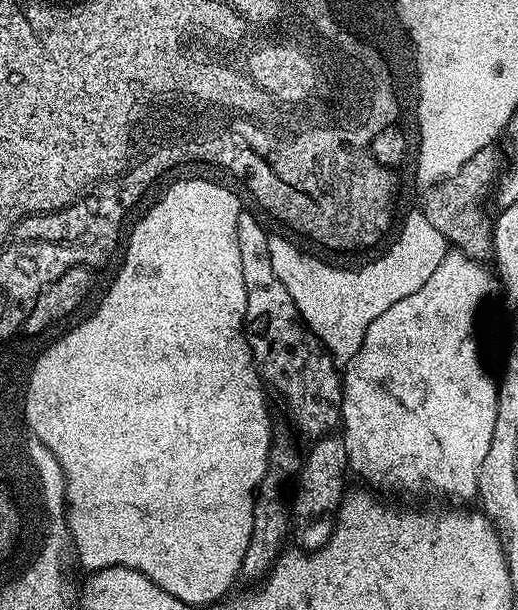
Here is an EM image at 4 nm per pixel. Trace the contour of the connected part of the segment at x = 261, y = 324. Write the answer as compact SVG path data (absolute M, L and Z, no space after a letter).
M243 213L237 219L237 248L241 248L241 276L245 276L245 300L247 301L245 329L247 342L251 345L251 351L255 357L255 365L258 366L264 383L270 389L272 386L283 397L292 424L309 438L308 440L330 435L340 425L343 408L343 389L341 380L337 380L335 359L327 353L317 335L303 322L302 315L297 312L297 304L293 304L293 296L289 296L285 284L277 280L277 272L273 272L269 256L266 230L250 213Z

